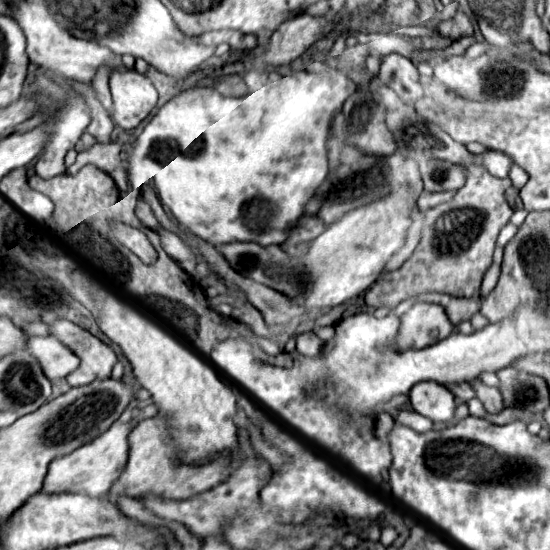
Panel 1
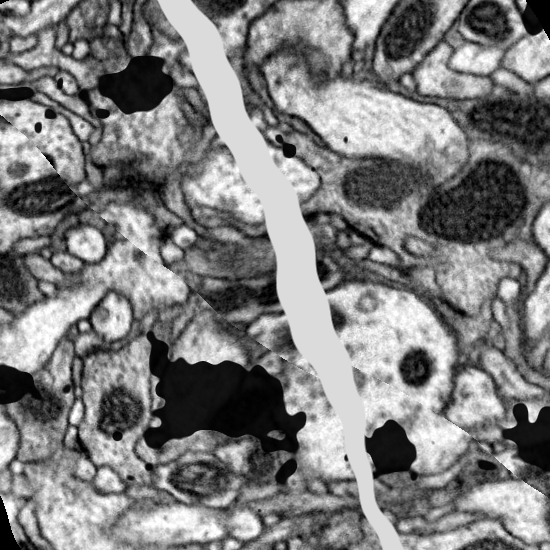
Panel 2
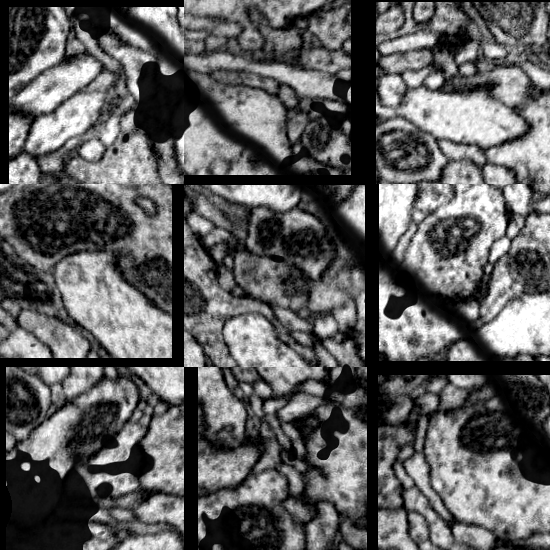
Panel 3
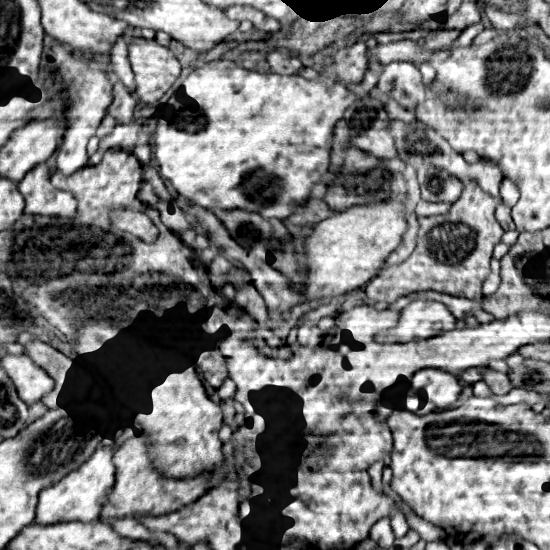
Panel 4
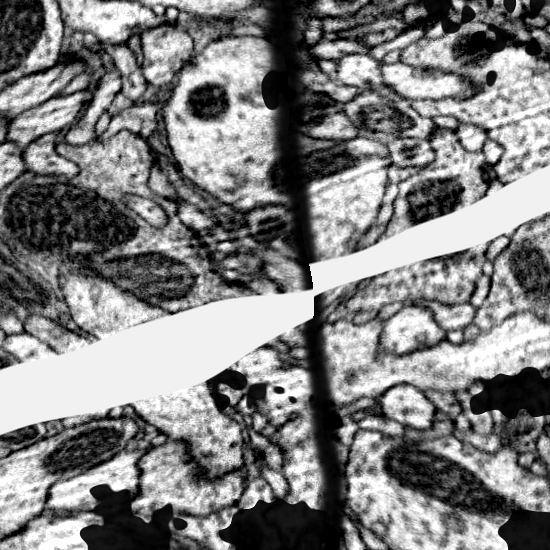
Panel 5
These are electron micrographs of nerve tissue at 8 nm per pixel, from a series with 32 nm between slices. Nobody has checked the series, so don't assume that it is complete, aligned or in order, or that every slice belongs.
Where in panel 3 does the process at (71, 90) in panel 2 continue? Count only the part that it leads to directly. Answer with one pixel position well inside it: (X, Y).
(418, 529)

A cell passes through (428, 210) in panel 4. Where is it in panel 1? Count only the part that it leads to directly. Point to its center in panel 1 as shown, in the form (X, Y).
(426, 201)

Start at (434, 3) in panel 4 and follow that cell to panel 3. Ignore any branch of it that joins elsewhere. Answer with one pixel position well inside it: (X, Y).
(425, 8)

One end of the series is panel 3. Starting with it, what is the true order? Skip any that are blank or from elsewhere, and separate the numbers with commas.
3, 2, 5, 1, 4

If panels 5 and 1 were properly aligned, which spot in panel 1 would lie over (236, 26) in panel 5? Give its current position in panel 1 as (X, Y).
(193, 80)

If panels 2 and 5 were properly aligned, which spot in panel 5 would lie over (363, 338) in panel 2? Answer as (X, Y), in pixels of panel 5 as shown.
(261, 143)

